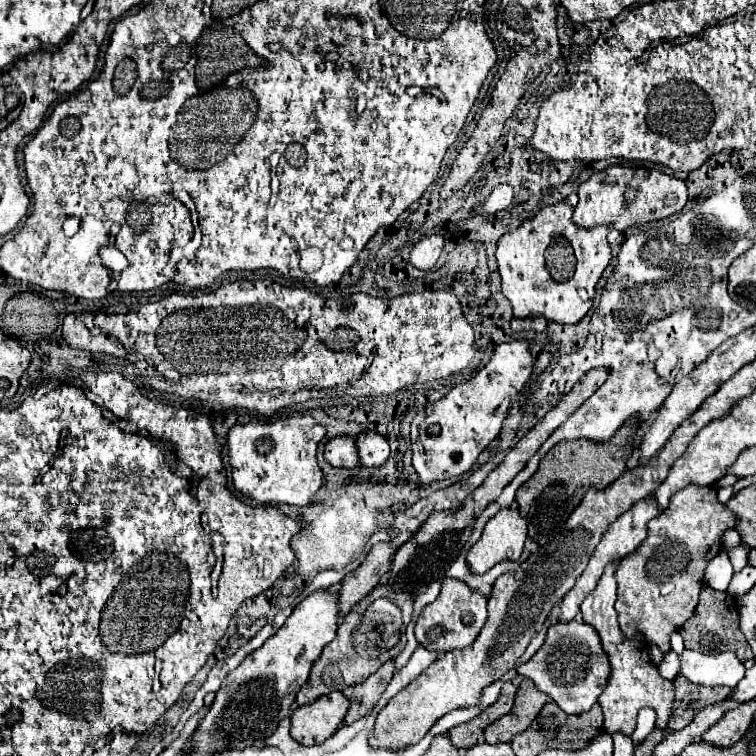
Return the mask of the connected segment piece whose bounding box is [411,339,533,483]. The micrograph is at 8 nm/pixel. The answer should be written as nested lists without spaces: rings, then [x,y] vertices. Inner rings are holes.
[[[515,339],[495,347],[491,361],[469,381],[455,385],[433,405],[433,413],[417,413],[411,423],[413,467],[421,483],[433,483],[469,473],[481,451],[499,435],[511,397],[517,395],[533,371],[527,339]]]

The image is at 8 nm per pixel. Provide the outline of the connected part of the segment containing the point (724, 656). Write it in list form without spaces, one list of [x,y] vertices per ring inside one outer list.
[[[685,649],[679,655],[681,673],[695,685],[727,685],[731,689],[737,687],[737,683],[743,679],[745,667],[735,657],[735,653],[719,653],[719,655],[703,655],[699,651]]]

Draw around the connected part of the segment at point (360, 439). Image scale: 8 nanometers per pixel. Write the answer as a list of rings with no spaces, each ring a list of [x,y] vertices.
[[[363,431],[357,435],[357,447],[361,465],[365,467],[381,467],[389,457],[389,443],[385,435],[375,431]]]

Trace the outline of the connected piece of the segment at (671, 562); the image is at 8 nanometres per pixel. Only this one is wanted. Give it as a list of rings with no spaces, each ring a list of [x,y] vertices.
[[[689,485],[689,487],[681,489],[679,493],[675,493],[675,495],[671,497],[669,507],[661,513],[661,517],[655,517],[655,519],[649,521],[649,525],[647,525],[647,527],[649,527],[647,539],[645,539],[633,553],[629,553],[629,557],[623,557],[623,559],[621,559],[621,563],[619,563],[619,567],[617,567],[617,573],[615,573],[617,585],[619,585],[615,611],[617,611],[617,615],[619,615],[619,625],[621,625],[621,631],[625,633],[625,637],[631,637],[631,639],[637,639],[637,641],[645,641],[645,643],[655,643],[655,645],[659,645],[659,649],[661,649],[663,653],[667,653],[667,651],[671,649],[671,645],[669,645],[671,633],[679,631],[679,629],[683,627],[683,623],[685,623],[689,617],[693,617],[693,609],[695,609],[695,605],[697,605],[697,601],[699,601],[699,591],[701,591],[701,587],[703,587],[703,573],[705,573],[705,567],[707,567],[707,563],[721,551],[721,537],[723,537],[723,533],[725,533],[727,529],[733,529],[735,523],[737,523],[737,519],[735,519],[733,511],[731,511],[727,505],[721,505],[721,503],[719,503],[719,499],[717,499],[717,487]]]

